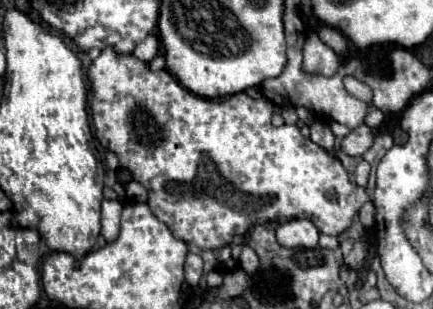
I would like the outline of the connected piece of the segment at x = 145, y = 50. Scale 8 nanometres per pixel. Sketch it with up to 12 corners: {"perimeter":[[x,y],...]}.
{"perimeter":[[149,34],[133,54],[151,62],[161,52],[157,34]]}

